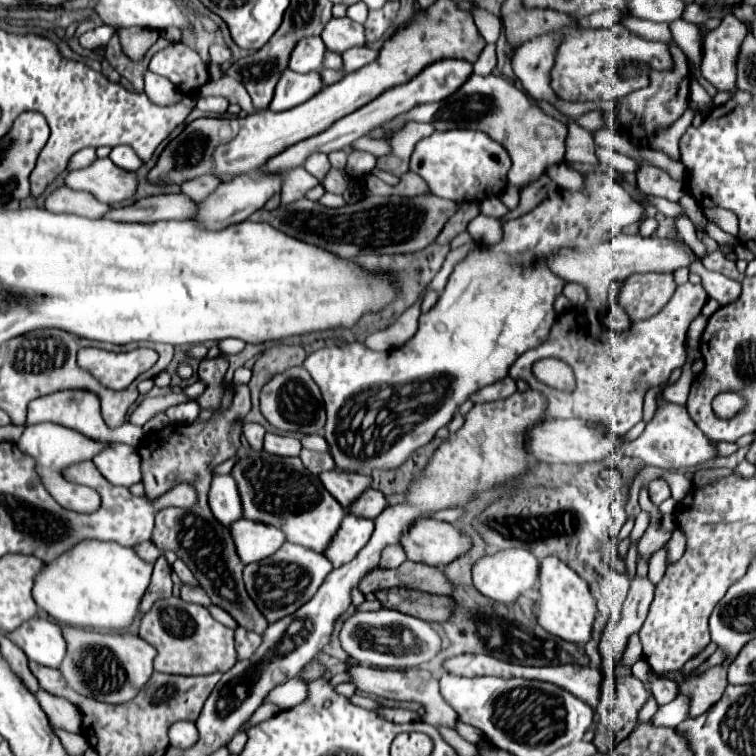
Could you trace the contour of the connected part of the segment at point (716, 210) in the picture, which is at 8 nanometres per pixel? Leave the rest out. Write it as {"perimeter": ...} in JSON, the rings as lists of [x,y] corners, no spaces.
{"perimeter":[[[712,207],[710,211],[706,211],[706,217],[710,217],[710,221],[714,225],[718,225],[722,231],[726,233],[732,233],[736,237],[738,233],[738,219],[732,211],[726,211],[726,209],[720,209],[720,207]]]}

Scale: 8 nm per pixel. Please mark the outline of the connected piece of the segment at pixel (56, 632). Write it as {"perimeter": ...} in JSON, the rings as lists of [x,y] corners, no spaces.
{"perimeter":[[[34,617],[30,623],[22,623],[22,627],[12,631],[8,639],[14,641],[30,661],[36,661],[44,667],[60,669],[66,657],[66,639],[62,629],[48,619]]]}

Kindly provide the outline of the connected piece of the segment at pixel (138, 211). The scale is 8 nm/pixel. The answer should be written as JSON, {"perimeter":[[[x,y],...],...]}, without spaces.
{"perimeter":[[[184,193],[170,195],[154,195],[146,199],[138,199],[128,207],[112,209],[108,219],[118,221],[138,221],[138,223],[154,223],[162,219],[194,219],[198,213],[198,203]]]}

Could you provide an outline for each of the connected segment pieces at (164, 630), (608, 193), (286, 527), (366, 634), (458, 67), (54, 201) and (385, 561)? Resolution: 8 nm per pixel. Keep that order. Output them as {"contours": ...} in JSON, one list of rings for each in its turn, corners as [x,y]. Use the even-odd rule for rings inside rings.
{"contours":[[[[180,597],[156,601],[154,607],[142,617],[140,637],[158,651],[154,659],[154,669],[160,673],[178,675],[208,675],[216,671],[224,673],[238,661],[234,629],[224,627],[220,621],[216,621],[206,607],[186,603]]],[[[590,173],[586,175],[586,193],[558,191],[544,199],[530,213],[506,221],[506,239],[502,243],[470,251],[468,257],[454,267],[438,303],[428,313],[420,315],[422,323],[416,335],[402,347],[390,351],[372,351],[364,343],[354,341],[342,347],[324,347],[308,355],[302,367],[312,375],[322,391],[328,413],[324,439],[328,441],[330,455],[334,457],[336,467],[352,473],[398,469],[416,449],[432,441],[440,427],[450,423],[458,407],[474,391],[504,379],[510,365],[524,351],[546,341],[550,327],[556,319],[552,303],[556,295],[562,293],[564,281],[554,277],[552,271],[546,271],[546,267],[538,267],[538,271],[510,271],[506,263],[530,263],[530,259],[538,259],[538,255],[546,255],[546,251],[554,251],[554,247],[586,247],[588,235],[594,233],[596,225],[602,221],[604,215],[608,223],[608,233],[618,233],[622,227],[636,223],[642,211],[642,203],[634,201],[608,173]]],[[[266,451],[240,453],[232,475],[238,483],[246,519],[274,525],[286,533],[290,543],[302,545],[316,553],[324,553],[340,531],[346,509],[326,491],[318,475],[310,473],[300,457],[278,457]]],[[[380,609],[380,611],[356,611],[348,617],[340,629],[340,643],[344,651],[356,659],[360,665],[380,667],[380,669],[410,669],[418,667],[434,659],[442,651],[440,635],[430,627],[430,623],[404,615],[394,609]]],[[[440,59],[440,61],[434,61],[430,63],[428,67],[424,67],[414,79],[410,79],[408,83],[402,83],[402,85],[396,85],[388,91],[384,91],[382,95],[378,95],[374,101],[370,101],[368,105],[360,107],[358,111],[342,117],[338,123],[334,123],[330,129],[326,129],[324,133],[320,135],[314,135],[302,143],[296,143],[294,147],[286,149],[284,153],[276,155],[272,161],[268,161],[264,167],[274,167],[278,171],[278,167],[286,167],[288,169],[294,169],[294,167],[300,167],[304,163],[304,159],[312,153],[312,151],[320,151],[320,153],[332,153],[332,151],[342,151],[342,149],[348,149],[348,145],[358,139],[358,135],[366,135],[370,133],[374,127],[378,127],[378,123],[386,123],[410,109],[414,109],[416,105],[422,105],[422,103],[434,103],[434,101],[442,101],[446,97],[450,97],[472,73],[472,63],[464,61],[464,59]]],[[[68,187],[54,189],[46,197],[44,207],[54,213],[74,213],[74,215],[82,215],[88,219],[104,217],[110,211],[110,205],[100,203],[94,195],[82,193],[82,191],[72,191]]],[[[386,547],[386,551],[382,553],[382,563],[380,567],[382,569],[398,569],[404,561],[408,561],[406,553],[402,551],[402,547]]]]}

